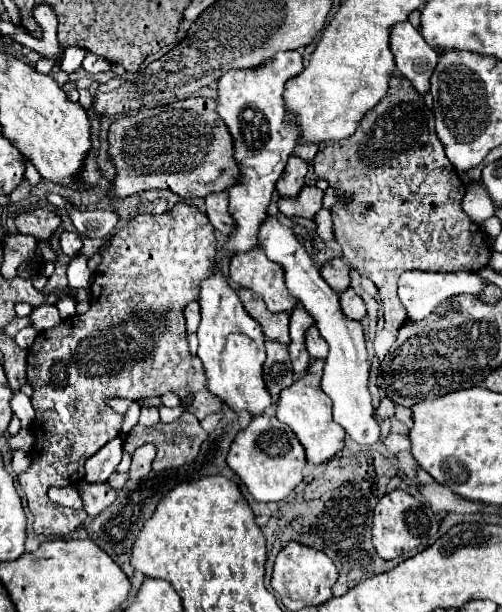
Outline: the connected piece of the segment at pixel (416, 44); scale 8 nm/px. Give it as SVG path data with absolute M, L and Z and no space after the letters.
M410 21L396 23L390 29L390 49L396 59L398 71L412 81L418 93L430 89L430 77L438 65L438 53L422 41L420 33L410 25Z

